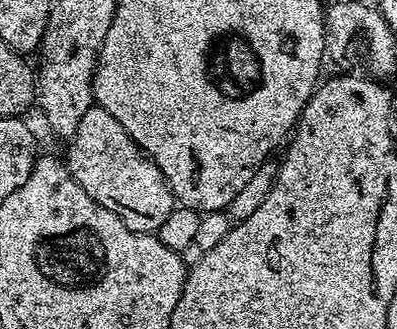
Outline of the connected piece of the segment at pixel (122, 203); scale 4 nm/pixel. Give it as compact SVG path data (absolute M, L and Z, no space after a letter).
M92 105L87 110L85 117L81 117L81 125L77 125L77 133L71 135L66 147L65 162L77 185L81 185L93 201L105 205L109 213L117 213L129 230L158 232L165 217L175 210L175 194L169 189L161 169L143 154L133 137L125 133L121 121L103 107Z

